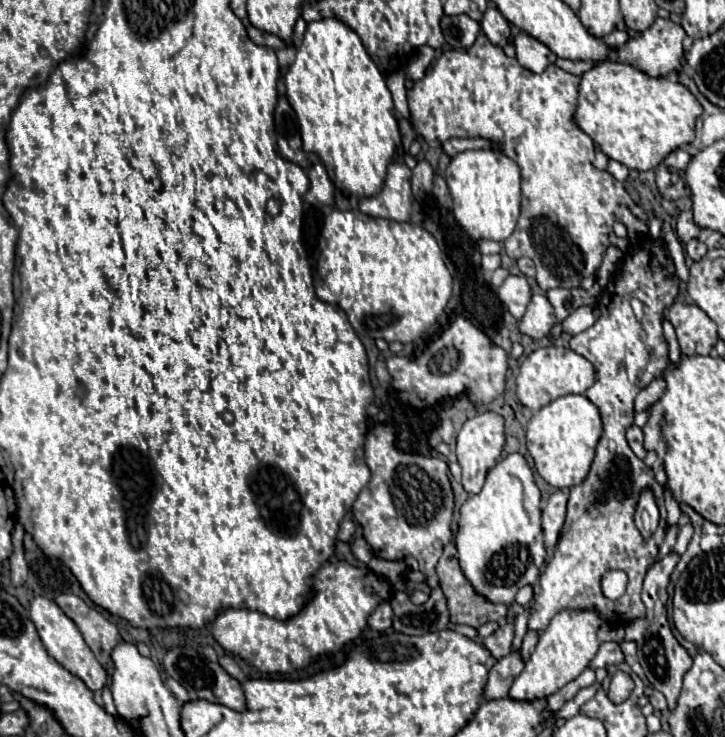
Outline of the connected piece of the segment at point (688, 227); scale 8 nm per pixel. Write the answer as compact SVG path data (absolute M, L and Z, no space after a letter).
M692 210L680 212L678 224L676 224L676 234L678 234L678 238L680 238L684 244L690 242L692 238L698 238L700 228L698 228L698 226L694 224L694 220L692 220Z

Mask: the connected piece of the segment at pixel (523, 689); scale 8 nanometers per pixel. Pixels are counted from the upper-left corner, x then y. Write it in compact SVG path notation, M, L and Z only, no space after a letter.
M562 610L552 618L550 626L540 634L534 654L530 656L522 674L516 676L510 688L510 698L534 702L538 698L548 698L556 694L564 684L572 682L572 678L578 678L584 672L584 668L594 658L596 646L600 646L600 642L608 642L608 640L622 642L622 638L624 638L624 630L604 624L596 612Z

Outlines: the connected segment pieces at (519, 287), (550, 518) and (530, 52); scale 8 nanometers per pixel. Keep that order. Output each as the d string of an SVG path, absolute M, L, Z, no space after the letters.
M508 276L504 284L498 290L498 298L502 304L510 310L510 314L520 320L524 316L528 298L530 298L530 286L526 282L526 276Z
M558 490L546 500L546 506L542 510L544 544L548 548L554 548L554 544L558 540L558 534L560 534L560 528L564 524L564 516L566 516L566 500L568 500L568 494Z
M520 32L514 38L514 48L516 48L516 60L520 62L520 66L532 72L542 72L548 64L556 60L556 56L550 52L548 46L544 46L542 42L538 42L526 32Z

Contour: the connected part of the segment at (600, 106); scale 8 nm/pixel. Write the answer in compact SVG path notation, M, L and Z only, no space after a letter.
M598 62L594 68L582 74L578 86L578 106L574 112L576 126L586 132L594 144L612 160L622 162L634 170L656 168L672 150L686 146L694 140L694 124L702 114L698 100L672 78L650 78L644 72L622 62Z

